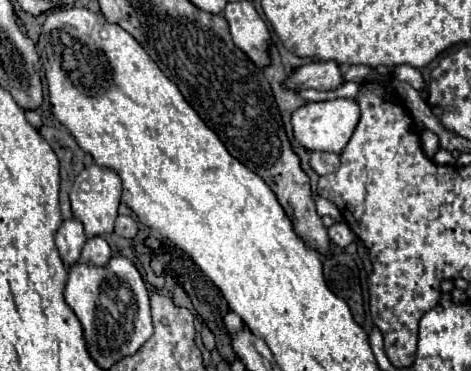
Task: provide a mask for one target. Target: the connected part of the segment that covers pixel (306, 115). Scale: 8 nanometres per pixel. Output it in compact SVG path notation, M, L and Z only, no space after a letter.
M331 100L331 102L307 102L301 108L293 112L291 126L293 136L299 146L303 146L309 152L341 152L345 144L349 142L349 136L353 134L353 128L359 120L359 108L355 100Z

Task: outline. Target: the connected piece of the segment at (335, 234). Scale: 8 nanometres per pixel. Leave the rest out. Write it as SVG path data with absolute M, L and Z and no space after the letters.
M335 222L335 224L329 228L329 238L331 238L337 246L345 248L349 242L355 240L355 234L353 234L353 230L351 230L345 222Z

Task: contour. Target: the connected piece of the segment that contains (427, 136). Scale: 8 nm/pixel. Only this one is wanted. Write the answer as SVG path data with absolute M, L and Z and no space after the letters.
M425 130L425 132L423 132L423 136L421 136L421 144L423 144L425 154L427 154L429 158L433 158L433 154L435 154L435 152L437 152L437 148L439 148L439 138L437 138L433 132Z

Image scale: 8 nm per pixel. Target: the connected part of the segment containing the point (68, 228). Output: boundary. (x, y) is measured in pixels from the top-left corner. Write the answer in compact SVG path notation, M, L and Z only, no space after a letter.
M75 218L71 220L65 220L55 236L55 242L57 242L57 248L59 248L59 254L65 262L67 268L71 268L73 264L79 262L79 256L81 256L81 248L83 244L87 242L85 238L85 232L83 232L83 224Z

